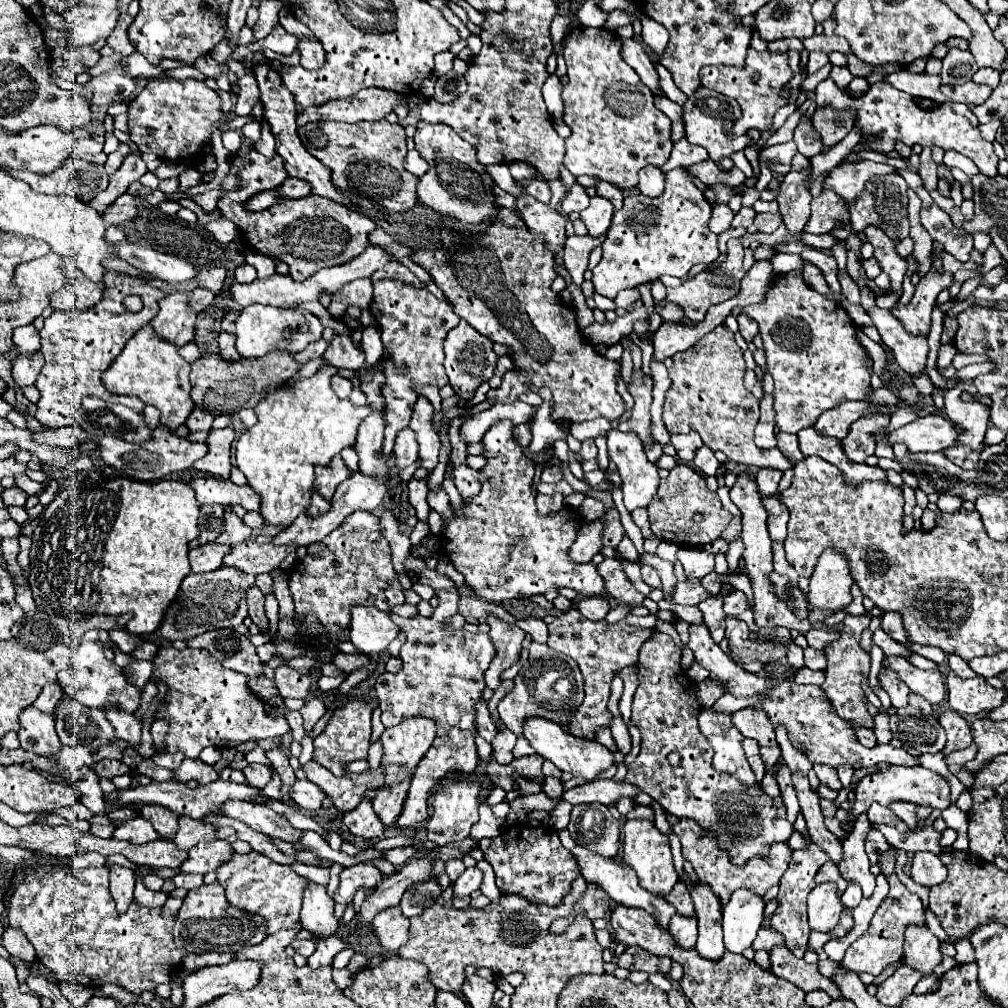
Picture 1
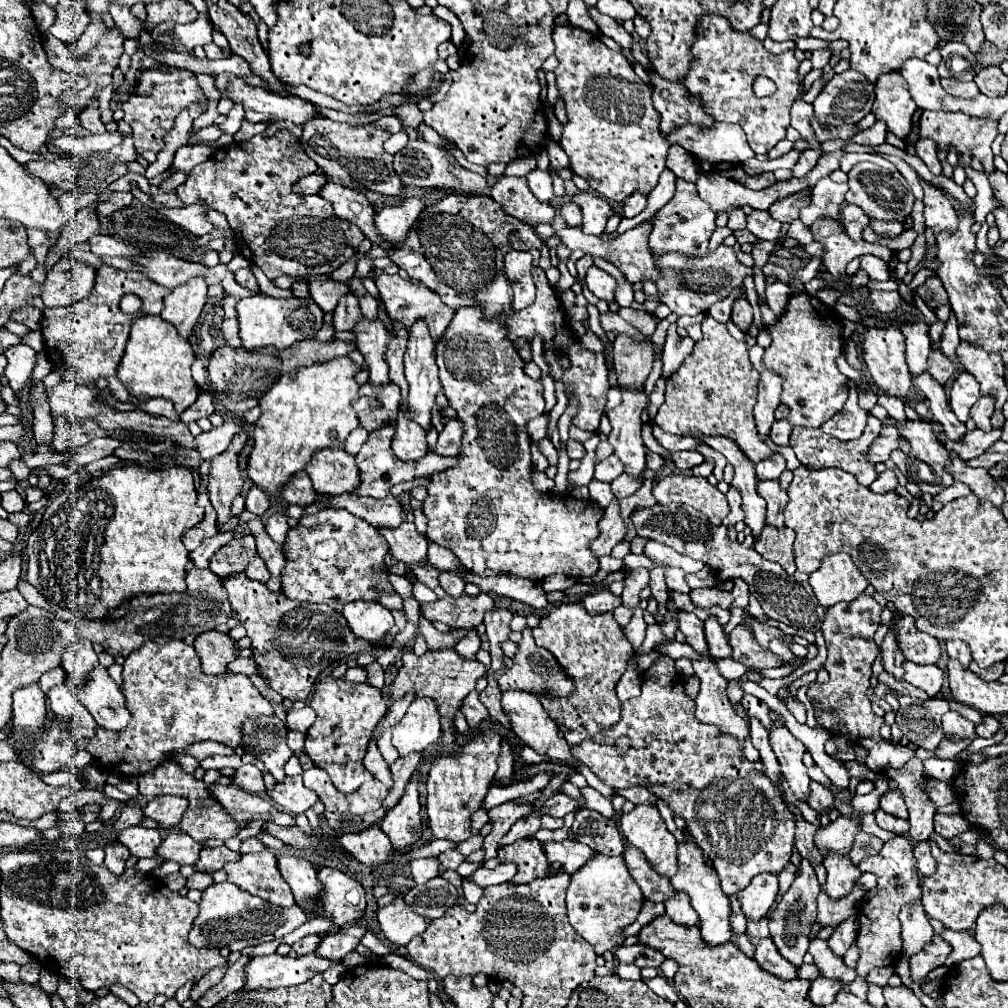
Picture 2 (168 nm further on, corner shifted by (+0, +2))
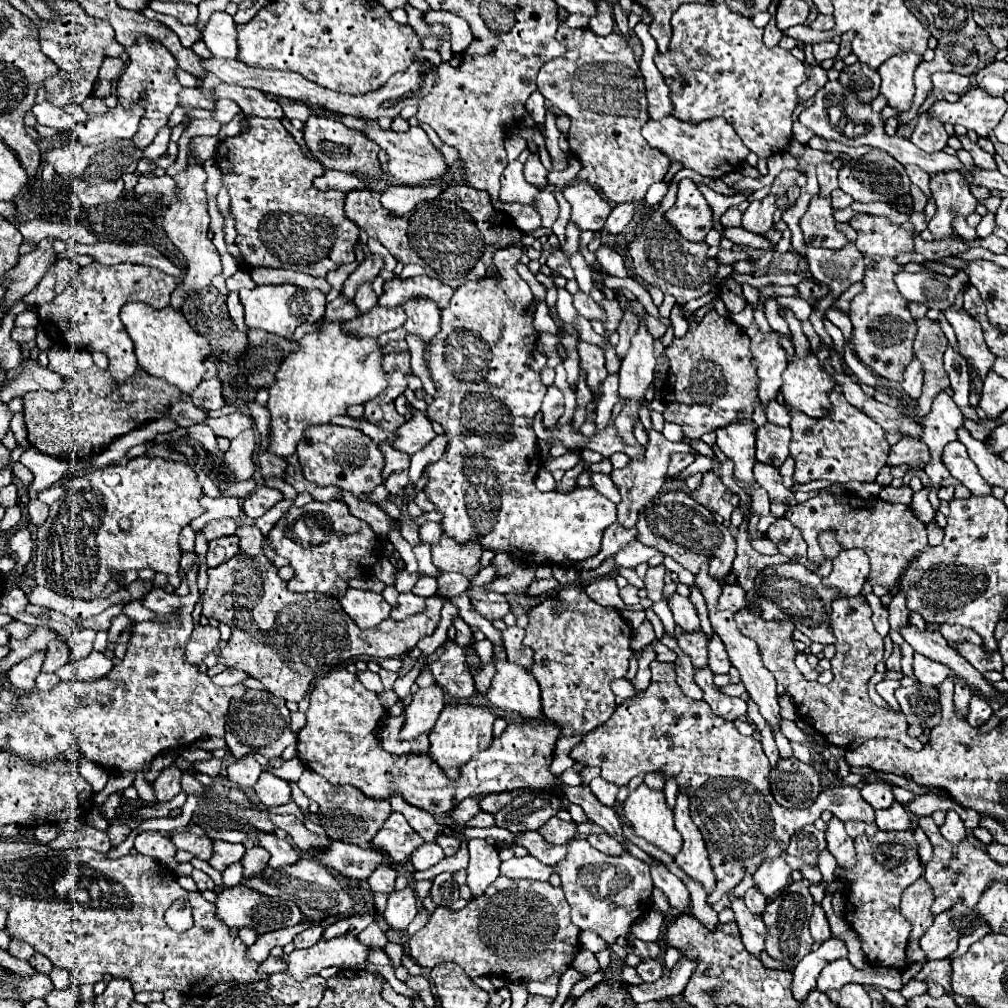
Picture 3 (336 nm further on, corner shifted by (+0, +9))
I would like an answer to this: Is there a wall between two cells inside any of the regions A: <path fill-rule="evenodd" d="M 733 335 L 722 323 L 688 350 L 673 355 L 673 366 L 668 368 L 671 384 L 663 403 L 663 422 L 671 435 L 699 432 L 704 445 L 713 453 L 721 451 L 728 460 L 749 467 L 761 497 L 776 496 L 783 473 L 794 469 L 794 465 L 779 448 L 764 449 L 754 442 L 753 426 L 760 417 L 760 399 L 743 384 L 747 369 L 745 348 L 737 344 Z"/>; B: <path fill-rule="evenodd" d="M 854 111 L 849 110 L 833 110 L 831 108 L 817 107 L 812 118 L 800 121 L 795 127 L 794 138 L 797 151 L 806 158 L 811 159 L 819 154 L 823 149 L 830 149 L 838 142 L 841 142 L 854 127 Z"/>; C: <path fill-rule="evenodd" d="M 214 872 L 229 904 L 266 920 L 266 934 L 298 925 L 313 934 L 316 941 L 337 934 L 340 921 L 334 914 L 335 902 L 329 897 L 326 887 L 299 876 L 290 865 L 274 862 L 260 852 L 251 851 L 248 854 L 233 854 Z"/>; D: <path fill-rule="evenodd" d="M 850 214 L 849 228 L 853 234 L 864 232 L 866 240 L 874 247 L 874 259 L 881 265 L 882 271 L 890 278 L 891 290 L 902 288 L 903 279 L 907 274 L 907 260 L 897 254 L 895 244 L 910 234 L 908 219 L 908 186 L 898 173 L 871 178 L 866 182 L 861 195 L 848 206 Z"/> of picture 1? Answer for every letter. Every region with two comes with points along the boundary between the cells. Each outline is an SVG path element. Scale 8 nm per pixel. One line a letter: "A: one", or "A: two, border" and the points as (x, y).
A: two, border (752, 472), (768, 467), (778, 469), (782, 473)
B: two, border (810, 119), (809, 121), (813, 129), (820, 136), (821, 144), (824, 148)
C: two, border (310, 882), (302, 894), (299, 911), (300, 924)
D: two, border (864, 231), (870, 224), (874, 225), (895, 243)

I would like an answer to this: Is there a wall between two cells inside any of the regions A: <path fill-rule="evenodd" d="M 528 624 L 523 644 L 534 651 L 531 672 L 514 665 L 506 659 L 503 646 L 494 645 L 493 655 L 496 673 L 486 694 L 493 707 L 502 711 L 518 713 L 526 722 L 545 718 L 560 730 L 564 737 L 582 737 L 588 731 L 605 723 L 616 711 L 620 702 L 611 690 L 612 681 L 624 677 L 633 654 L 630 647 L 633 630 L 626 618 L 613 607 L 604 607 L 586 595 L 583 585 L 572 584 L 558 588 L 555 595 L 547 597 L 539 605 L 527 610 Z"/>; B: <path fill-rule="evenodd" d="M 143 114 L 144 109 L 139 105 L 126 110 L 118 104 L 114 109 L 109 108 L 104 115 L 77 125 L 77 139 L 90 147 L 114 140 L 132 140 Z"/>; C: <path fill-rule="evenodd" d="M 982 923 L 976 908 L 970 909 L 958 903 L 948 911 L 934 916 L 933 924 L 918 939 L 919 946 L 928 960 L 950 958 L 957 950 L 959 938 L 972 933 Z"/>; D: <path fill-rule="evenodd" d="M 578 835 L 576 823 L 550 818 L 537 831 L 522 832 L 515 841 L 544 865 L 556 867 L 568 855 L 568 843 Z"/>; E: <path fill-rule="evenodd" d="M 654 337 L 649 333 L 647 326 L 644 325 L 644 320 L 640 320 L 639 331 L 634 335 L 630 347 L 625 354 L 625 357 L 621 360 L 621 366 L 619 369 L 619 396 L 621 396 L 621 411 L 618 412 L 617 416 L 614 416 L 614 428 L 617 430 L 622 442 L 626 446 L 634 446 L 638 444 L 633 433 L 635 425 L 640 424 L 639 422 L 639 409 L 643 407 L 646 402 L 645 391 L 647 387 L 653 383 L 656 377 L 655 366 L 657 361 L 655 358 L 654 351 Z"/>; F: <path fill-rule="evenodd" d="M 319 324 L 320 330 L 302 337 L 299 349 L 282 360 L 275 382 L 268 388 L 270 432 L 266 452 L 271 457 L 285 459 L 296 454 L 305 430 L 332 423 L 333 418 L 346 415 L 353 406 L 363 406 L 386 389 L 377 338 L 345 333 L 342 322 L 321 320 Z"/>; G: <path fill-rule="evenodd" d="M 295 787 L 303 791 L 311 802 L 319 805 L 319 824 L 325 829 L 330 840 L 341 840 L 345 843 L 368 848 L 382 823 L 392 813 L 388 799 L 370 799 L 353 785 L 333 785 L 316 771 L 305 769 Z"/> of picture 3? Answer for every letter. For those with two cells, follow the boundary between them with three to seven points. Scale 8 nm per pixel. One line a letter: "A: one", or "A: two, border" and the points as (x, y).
A: two, border (531, 672), (540, 691), (543, 717)
B: one
C: one
D: two, border (538, 830), (550, 842), (567, 844)
E: one
F: one
G: one

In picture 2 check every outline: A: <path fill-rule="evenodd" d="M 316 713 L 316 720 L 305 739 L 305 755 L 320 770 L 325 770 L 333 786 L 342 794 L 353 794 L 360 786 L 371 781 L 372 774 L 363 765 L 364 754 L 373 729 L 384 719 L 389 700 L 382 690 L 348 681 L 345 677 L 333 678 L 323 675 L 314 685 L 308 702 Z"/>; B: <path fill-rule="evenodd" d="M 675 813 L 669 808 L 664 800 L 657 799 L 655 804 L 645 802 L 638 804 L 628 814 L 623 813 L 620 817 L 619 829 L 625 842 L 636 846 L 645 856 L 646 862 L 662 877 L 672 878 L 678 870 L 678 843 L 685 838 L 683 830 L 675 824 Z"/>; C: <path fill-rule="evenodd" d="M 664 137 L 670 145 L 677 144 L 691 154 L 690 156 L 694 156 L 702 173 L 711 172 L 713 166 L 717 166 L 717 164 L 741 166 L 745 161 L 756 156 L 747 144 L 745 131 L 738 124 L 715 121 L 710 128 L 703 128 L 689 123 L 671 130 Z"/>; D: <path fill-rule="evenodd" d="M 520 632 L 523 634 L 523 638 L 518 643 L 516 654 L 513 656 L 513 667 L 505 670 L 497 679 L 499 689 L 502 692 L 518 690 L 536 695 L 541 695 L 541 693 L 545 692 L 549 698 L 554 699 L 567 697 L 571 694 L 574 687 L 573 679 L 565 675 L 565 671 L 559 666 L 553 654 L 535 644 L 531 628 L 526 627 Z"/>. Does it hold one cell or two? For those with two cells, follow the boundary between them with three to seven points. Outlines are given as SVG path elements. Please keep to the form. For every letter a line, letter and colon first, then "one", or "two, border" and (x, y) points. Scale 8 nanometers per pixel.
A: one
B: two, border (655, 803), (658, 814), (678, 842)
C: one
D: one

